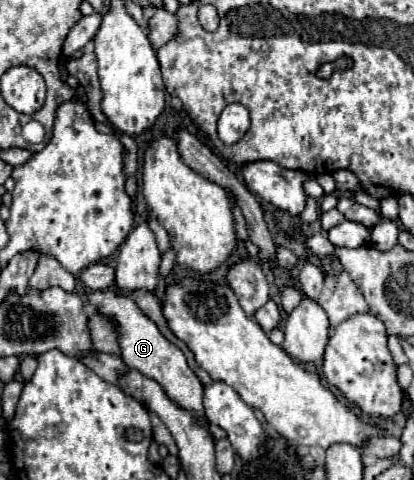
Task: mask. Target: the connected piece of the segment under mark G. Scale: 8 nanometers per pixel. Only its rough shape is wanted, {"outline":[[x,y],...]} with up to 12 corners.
{"outline":[[116,289],[92,291],[120,349],[178,407],[206,419],[204,385],[182,351]]}

